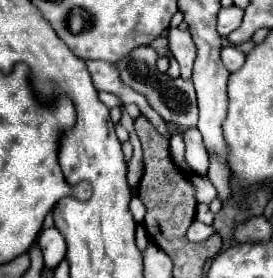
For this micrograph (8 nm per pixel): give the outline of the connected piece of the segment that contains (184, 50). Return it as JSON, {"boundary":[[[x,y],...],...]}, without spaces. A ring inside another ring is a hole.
{"boundary":[[[169,28],[169,50],[173,52],[175,60],[181,66],[181,76],[191,78],[193,60],[195,60],[195,42],[193,42],[189,30]]]}

